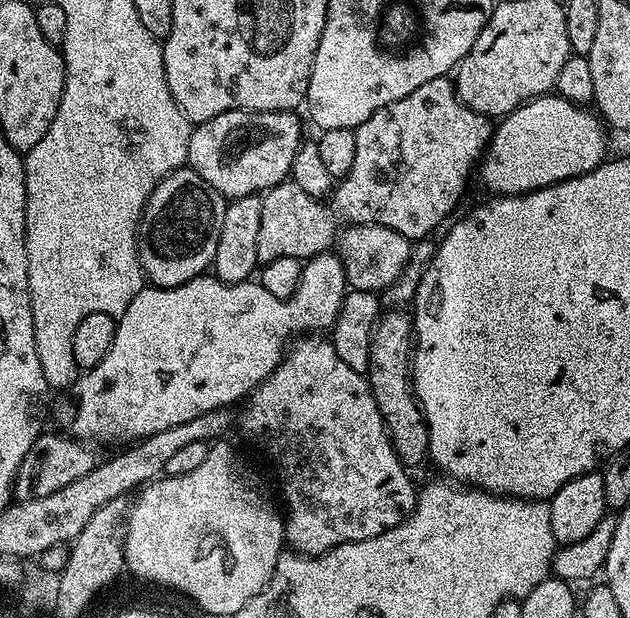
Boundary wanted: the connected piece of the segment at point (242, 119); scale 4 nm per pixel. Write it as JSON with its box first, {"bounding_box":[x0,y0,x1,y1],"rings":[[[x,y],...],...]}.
{"bounding_box":[188,108,302,198],"rings":[[[245,108],[218,114],[218,118],[193,127],[188,164],[225,198],[263,194],[289,179],[294,154],[302,143],[296,115],[295,111],[247,112]]]}

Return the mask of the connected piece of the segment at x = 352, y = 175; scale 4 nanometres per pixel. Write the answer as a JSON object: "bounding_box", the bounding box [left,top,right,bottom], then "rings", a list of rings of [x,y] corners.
{"bounding_box":[330,76,494,242],"rings":[[[439,76],[418,86],[406,98],[382,106],[382,110],[370,114],[354,131],[354,166],[335,185],[330,201],[348,224],[386,226],[398,230],[409,242],[417,242],[430,235],[455,210],[468,175],[471,172],[473,175],[492,139],[494,124],[489,117],[470,110],[470,106],[458,99],[456,85],[448,76]]]}

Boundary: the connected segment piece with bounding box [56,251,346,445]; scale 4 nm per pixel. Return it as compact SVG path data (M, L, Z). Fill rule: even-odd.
M331 251L320 253L320 255L312 257L311 260L303 265L297 289L294 290L293 296L288 300L279 300L270 294L269 290L264 289L259 282L223 284L221 280L216 279L215 275L212 274L195 276L190 282L186 282L182 286L174 286L173 288L146 286L141 292L134 294L134 302L130 302L130 306L126 306L126 310L117 319L114 346L110 346L106 358L102 358L102 362L98 362L98 366L87 369L77 379L74 391L68 390L61 395L64 397L56 404L56 420L64 427L61 429L65 433L71 434L75 439L85 442L101 440L104 444L121 443L120 445L123 445L125 442L139 442L146 436L158 434L159 431L179 426L192 418L206 414L207 411L214 411L219 408L227 409L229 406L232 406L235 400L241 399L240 401L243 401L261 381L265 380L276 369L280 364L286 345L293 337L300 333L316 334L321 330L331 329L332 323L338 318L338 310L340 309L340 303L344 301L345 291L344 267L339 255L333 254Z

